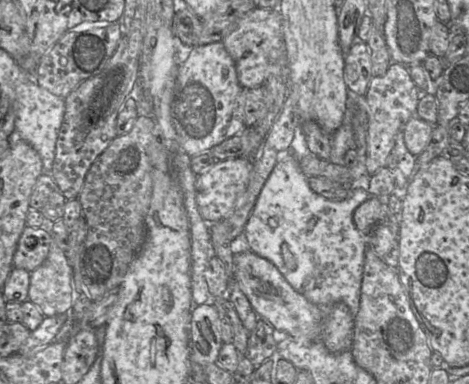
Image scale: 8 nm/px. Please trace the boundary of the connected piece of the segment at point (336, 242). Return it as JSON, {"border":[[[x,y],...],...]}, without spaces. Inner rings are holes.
{"border":[[[284,153],[265,182],[255,206],[245,225],[242,245],[274,264],[290,286],[310,302],[320,306],[344,303],[349,308],[360,307],[361,284],[368,237],[356,228],[353,221],[355,210],[371,195],[366,190],[366,181],[358,184],[345,200],[329,200],[312,191],[308,176],[299,166],[299,159]],[[287,244],[296,260],[296,269],[289,270],[284,263],[281,248]]]}

